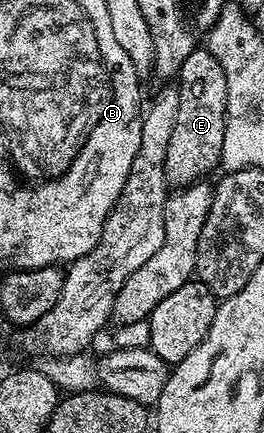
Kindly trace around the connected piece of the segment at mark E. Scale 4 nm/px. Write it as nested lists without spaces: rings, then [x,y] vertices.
[[[204,47],[196,48],[180,67],[177,81],[178,110],[176,127],[168,141],[166,180],[171,186],[185,187],[203,180],[209,169],[218,169],[224,147],[226,126],[226,96],[228,83],[224,83],[224,67]]]

